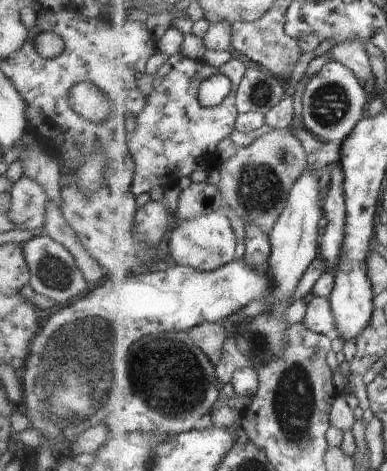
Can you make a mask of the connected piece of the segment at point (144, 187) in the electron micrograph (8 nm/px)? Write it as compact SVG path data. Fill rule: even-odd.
M182 54L171 56L163 64L163 67L148 82L150 97L147 107L130 125L129 141L131 151L136 159L135 180L132 185L132 192L135 195L144 200L155 188L167 190L179 180L188 180L188 176L196 176L196 172L200 172L200 168L210 172L215 167L220 166L219 144L224 139L231 137L236 130L236 120L241 114L237 105L239 88L248 69L246 62L240 58L232 58L228 64L224 64L220 69L208 65L203 59L194 60ZM220 73L224 73L224 76L228 76L232 80L234 92L224 100L222 106L208 108L200 100L200 87L207 78L212 78Z

